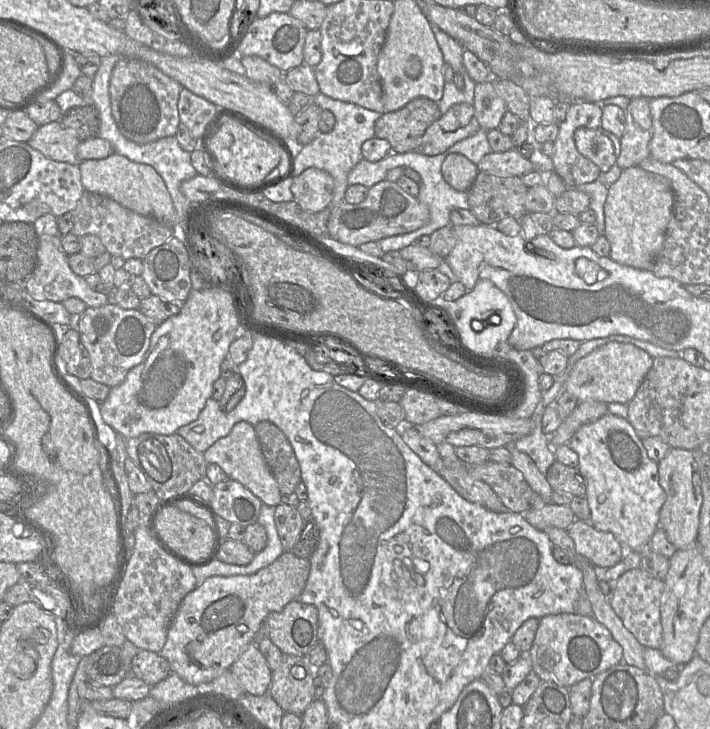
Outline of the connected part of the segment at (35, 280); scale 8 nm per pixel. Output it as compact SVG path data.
M61 235L38 237L37 265L25 286L29 295L37 301L62 303L75 297L83 301L87 308L99 308L108 304L107 292L97 292L90 288L84 277L75 274L69 266L68 255L61 247Z

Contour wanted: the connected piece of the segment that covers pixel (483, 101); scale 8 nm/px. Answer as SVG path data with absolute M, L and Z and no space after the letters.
M491 82L476 83L473 106L481 128L486 131L498 128L508 110Z

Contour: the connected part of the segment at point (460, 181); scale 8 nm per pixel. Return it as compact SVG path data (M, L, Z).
M451 153L442 163L441 172L445 181L457 191L468 191L479 170L477 165L462 154Z

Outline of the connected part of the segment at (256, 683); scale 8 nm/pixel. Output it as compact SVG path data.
M255 644L248 645L229 670L244 693L253 696L268 693L272 671Z

